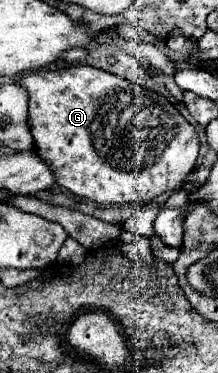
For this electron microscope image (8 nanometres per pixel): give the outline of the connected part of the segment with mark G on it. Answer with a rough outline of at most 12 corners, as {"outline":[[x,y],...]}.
{"outline":[[82,64],[26,74],[36,154],[100,204],[150,202],[198,132]]}

